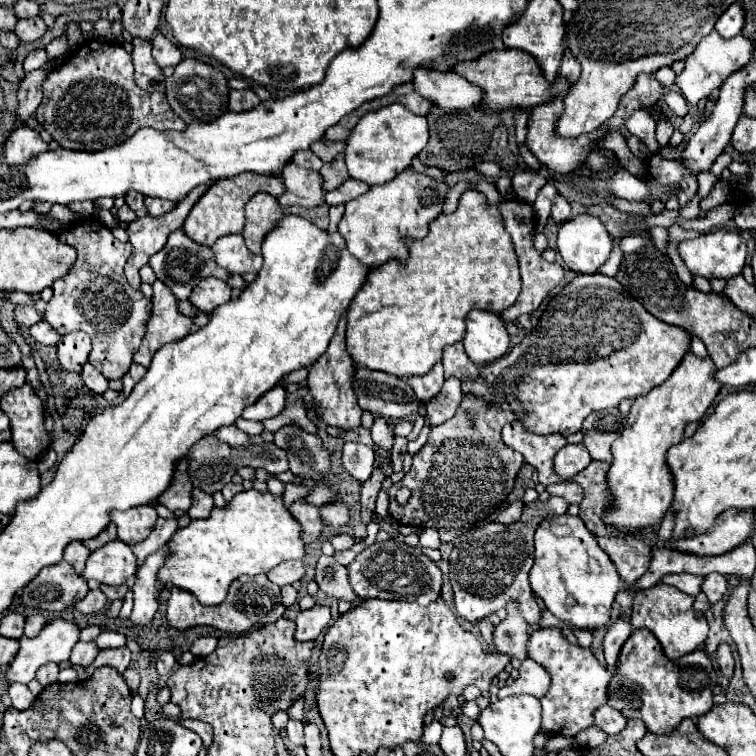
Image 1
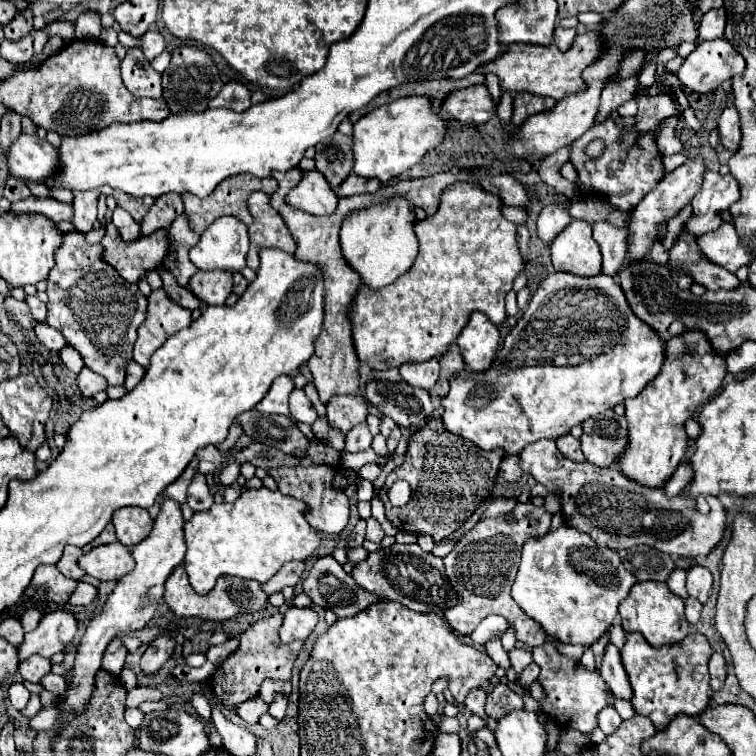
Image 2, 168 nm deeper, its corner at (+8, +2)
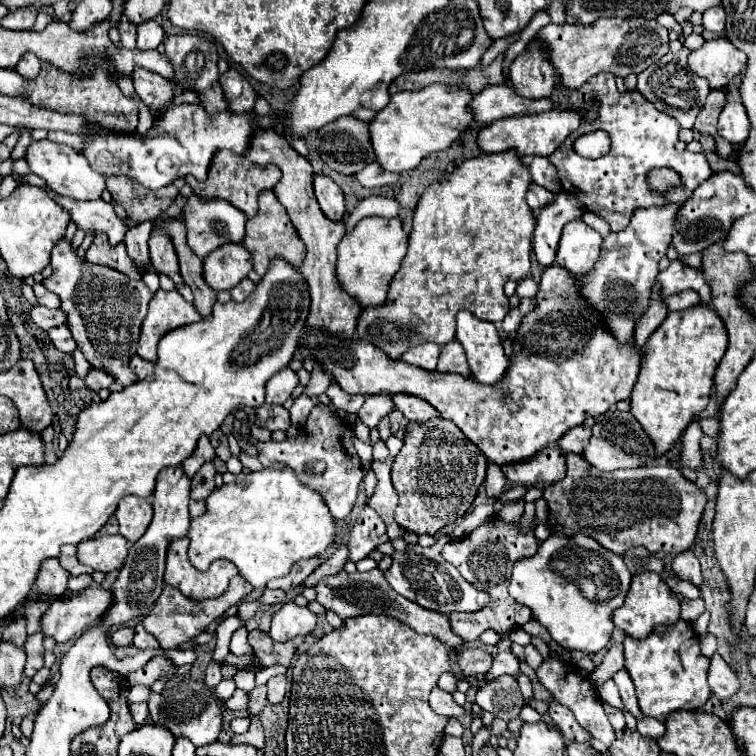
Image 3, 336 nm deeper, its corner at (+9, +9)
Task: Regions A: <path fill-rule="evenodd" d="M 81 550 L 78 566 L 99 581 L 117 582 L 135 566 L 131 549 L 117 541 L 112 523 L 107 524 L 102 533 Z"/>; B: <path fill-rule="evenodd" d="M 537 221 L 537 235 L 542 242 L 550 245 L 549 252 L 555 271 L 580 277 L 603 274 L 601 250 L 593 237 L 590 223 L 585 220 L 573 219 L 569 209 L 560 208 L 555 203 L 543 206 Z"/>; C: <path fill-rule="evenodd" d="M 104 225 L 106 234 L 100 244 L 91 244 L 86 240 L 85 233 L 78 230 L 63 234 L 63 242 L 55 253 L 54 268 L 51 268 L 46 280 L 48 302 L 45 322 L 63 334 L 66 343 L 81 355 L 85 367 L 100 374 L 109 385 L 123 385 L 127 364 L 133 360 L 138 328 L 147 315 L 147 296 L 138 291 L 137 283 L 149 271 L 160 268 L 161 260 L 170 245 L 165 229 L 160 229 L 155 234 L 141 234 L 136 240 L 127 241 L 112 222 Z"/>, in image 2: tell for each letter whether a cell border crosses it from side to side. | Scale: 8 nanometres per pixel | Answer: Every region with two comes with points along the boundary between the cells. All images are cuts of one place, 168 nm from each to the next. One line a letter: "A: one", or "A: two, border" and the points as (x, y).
A: two, border (117, 541), (97, 545), (83, 553)
B: two, border (572, 218), (551, 241), (550, 245)
C: two, border (100, 243), (104, 249), (103, 258), (126, 281), (136, 283)

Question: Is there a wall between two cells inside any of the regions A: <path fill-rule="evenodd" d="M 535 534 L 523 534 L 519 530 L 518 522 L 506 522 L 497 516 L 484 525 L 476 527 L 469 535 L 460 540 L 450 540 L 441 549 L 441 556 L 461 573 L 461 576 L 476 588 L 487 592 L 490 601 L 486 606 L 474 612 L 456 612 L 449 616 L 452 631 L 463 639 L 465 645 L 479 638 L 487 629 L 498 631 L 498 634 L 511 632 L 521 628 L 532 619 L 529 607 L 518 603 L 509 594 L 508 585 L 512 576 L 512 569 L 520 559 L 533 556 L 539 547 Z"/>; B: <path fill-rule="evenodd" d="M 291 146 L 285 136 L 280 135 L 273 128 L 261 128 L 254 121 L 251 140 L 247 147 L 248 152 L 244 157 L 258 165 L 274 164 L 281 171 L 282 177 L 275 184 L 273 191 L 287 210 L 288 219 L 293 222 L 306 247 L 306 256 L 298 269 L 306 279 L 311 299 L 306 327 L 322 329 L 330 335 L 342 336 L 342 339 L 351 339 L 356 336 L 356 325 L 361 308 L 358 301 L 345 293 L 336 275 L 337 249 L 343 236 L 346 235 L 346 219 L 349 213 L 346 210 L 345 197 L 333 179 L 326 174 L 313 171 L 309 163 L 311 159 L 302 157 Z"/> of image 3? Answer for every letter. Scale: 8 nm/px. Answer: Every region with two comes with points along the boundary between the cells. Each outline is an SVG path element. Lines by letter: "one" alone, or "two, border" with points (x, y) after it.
A: one
B: two, border (317, 172), (313, 176), (313, 190), (320, 210), (331, 220), (345, 220)

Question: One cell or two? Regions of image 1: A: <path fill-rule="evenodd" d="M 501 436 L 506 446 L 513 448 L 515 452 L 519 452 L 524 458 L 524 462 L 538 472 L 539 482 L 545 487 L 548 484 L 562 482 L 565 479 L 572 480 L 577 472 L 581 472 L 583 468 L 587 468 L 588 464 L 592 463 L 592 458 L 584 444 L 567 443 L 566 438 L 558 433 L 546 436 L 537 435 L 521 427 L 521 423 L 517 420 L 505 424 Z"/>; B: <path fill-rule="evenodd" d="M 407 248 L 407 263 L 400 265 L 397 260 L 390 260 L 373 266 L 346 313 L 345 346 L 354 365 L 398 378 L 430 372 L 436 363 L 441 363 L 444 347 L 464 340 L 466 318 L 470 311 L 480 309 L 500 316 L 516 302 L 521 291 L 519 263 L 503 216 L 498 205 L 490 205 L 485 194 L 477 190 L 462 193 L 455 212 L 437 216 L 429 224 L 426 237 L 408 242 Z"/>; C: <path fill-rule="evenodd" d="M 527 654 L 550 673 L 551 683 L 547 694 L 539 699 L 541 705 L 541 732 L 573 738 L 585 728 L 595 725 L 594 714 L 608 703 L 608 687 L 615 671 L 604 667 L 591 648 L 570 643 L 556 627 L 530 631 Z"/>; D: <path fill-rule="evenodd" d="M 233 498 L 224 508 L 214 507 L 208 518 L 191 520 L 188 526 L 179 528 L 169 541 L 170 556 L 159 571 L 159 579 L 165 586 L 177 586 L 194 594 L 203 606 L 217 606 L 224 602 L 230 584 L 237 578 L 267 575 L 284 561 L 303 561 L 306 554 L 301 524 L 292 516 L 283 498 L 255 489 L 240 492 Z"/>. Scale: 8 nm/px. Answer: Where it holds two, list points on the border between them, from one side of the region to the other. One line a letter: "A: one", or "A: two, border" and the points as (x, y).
A: two, border (566, 442), (553, 457), (554, 470), (563, 479)
B: one
C: one
D: one

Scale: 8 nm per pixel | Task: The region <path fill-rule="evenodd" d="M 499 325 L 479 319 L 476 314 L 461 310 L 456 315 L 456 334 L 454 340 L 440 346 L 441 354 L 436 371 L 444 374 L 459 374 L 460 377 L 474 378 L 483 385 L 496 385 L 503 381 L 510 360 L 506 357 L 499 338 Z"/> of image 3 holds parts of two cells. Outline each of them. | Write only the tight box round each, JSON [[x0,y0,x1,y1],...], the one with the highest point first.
[[454,310,510,385],[436,339,472,378]]

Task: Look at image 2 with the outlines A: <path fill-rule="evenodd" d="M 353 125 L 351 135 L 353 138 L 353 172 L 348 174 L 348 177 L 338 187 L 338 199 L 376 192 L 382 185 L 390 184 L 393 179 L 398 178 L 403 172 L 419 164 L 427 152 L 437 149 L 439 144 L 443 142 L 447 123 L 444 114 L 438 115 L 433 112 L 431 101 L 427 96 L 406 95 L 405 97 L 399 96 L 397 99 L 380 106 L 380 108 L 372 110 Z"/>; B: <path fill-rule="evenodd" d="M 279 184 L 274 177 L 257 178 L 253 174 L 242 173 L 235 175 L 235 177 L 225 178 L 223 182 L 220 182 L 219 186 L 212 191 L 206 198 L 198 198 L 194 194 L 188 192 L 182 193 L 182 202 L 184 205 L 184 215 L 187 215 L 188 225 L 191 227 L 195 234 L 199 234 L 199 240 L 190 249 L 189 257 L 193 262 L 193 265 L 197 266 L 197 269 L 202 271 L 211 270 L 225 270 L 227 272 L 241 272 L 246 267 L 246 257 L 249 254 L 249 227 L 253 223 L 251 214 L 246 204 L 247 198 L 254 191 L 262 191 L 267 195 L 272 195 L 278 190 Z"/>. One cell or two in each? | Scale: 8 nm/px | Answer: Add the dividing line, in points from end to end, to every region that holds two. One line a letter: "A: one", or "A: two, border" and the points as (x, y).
A: two, border (353, 172), (363, 177), (375, 177), (382, 184)
B: two, border (248, 227), (231, 215), (223, 215), (215, 219), (199, 235)

